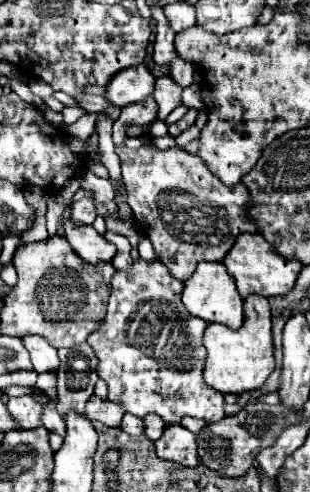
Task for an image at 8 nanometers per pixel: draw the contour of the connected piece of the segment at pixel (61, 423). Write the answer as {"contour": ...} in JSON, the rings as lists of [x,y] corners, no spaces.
{"contour":[[[45,408],[41,420],[43,420],[43,426],[45,426],[49,432],[55,432],[55,434],[59,434],[59,436],[65,436],[67,426],[65,426],[65,420],[61,418],[61,414],[59,414],[57,410],[47,410],[47,408]]]}

